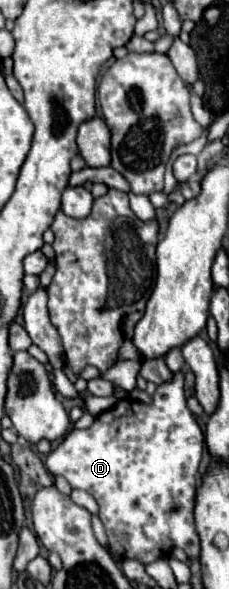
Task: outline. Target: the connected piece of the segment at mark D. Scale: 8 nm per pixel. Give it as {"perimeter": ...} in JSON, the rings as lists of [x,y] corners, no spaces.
{"perimeter":[[[174,374],[174,380],[172,380],[172,382],[162,384],[162,386],[156,388],[156,392],[154,392],[154,396],[152,396],[152,404],[142,404],[142,402],[128,400],[128,398],[118,400],[118,404],[116,404],[114,408],[110,408],[110,410],[102,412],[100,416],[96,416],[96,420],[94,420],[94,424],[92,424],[90,428],[86,428],[86,430],[74,428],[74,430],[62,440],[62,444],[60,444],[56,450],[52,450],[52,452],[48,454],[48,458],[46,458],[46,468],[48,468],[48,472],[50,472],[52,476],[64,476],[64,478],[70,482],[72,488],[82,488],[82,490],[86,490],[86,492],[90,492],[90,494],[94,496],[94,500],[96,500],[98,506],[100,506],[100,514],[98,514],[98,516],[100,516],[100,520],[102,520],[102,524],[104,524],[104,528],[106,528],[106,534],[108,534],[108,542],[110,542],[112,552],[116,552],[120,558],[134,558],[134,560],[142,562],[144,566],[150,564],[150,562],[154,562],[154,560],[158,560],[158,558],[168,556],[168,552],[170,552],[172,548],[176,548],[176,546],[182,548],[182,550],[188,554],[190,560],[198,558],[198,554],[200,554],[200,542],[198,542],[198,534],[196,534],[196,528],[194,528],[194,514],[192,514],[192,510],[194,510],[196,474],[198,474],[198,466],[200,466],[200,458],[202,458],[202,448],[204,448],[204,434],[202,434],[198,422],[194,420],[192,412],[190,412],[188,406],[186,406],[182,382],[184,382],[184,376],[182,376],[182,374]]]}

